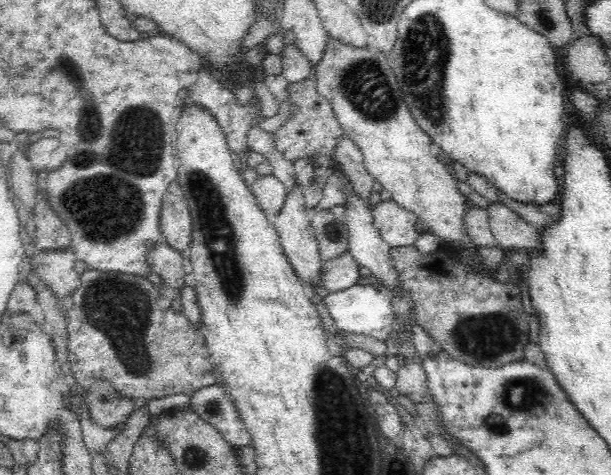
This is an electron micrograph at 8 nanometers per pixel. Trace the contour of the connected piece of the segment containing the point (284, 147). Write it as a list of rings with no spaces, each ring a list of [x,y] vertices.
[[[310,78],[293,85],[289,84],[288,92],[291,98],[290,109],[296,105],[298,110],[295,114],[290,114],[278,130],[271,133],[277,152],[292,164],[298,160],[307,160],[312,164],[317,157],[332,158],[334,147],[340,142],[338,141],[340,135],[345,133],[335,117],[335,112],[331,109],[331,104],[319,94],[315,88],[315,81]]]

